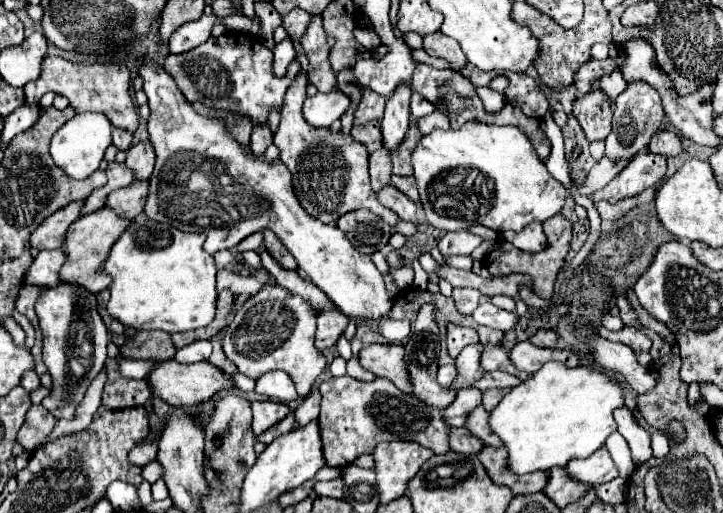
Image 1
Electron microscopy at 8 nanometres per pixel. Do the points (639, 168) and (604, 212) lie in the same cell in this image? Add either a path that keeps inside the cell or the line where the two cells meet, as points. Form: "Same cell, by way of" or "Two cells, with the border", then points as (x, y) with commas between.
Two cells, with the border (595, 201), (608, 200), (610, 202), (616, 202), (630, 197), (635, 197)

